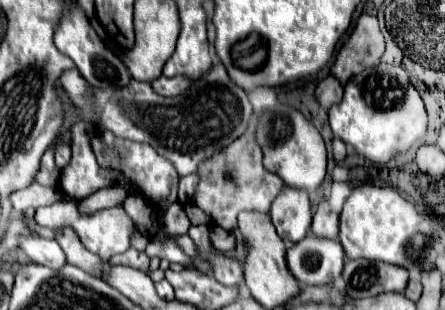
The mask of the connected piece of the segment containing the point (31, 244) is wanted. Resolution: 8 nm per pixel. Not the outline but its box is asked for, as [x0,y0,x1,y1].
[20,237,68,271]

